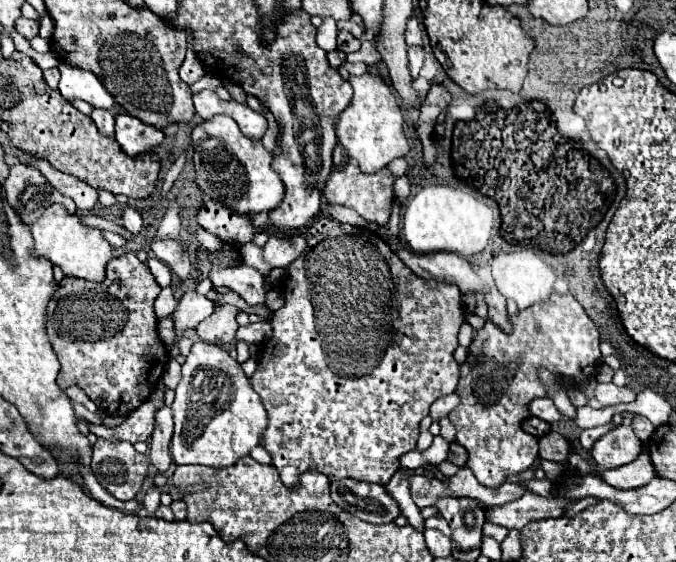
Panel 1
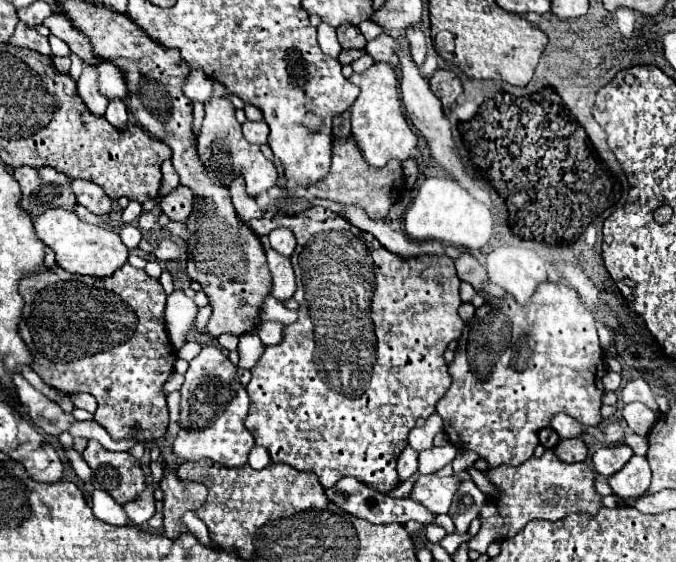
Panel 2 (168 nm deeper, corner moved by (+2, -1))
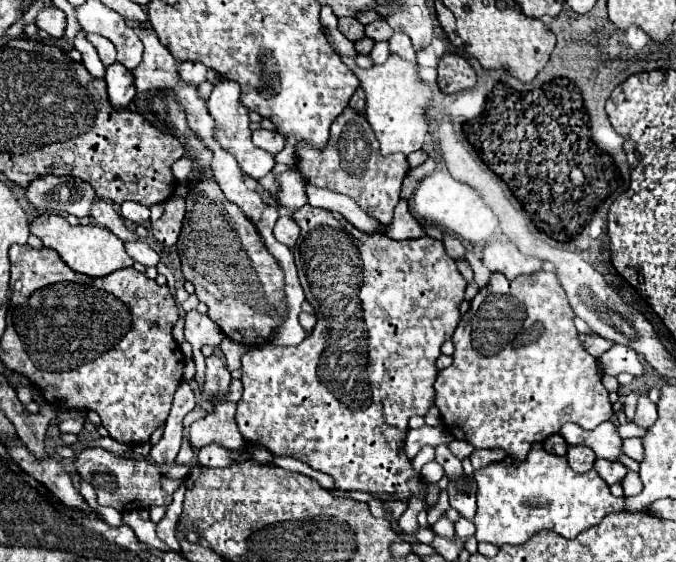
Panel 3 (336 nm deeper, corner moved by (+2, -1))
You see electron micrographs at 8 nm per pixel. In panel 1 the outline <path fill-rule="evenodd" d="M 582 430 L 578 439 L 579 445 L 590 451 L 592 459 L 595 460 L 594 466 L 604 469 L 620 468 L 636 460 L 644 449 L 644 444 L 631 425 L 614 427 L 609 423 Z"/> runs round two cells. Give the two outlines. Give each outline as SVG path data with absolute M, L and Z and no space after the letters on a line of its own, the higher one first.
M612 423L596 426L590 429L582 429L579 437L579 445L587 451L592 450L592 446L595 445L595 441L600 439L600 437L605 436L606 432L611 431L614 425Z
M619 425L595 441L590 455L595 460L594 466L612 469L633 462L643 449L644 444L631 425Z

